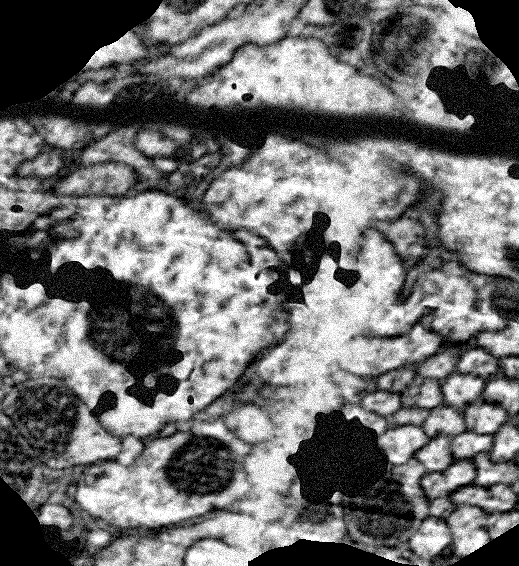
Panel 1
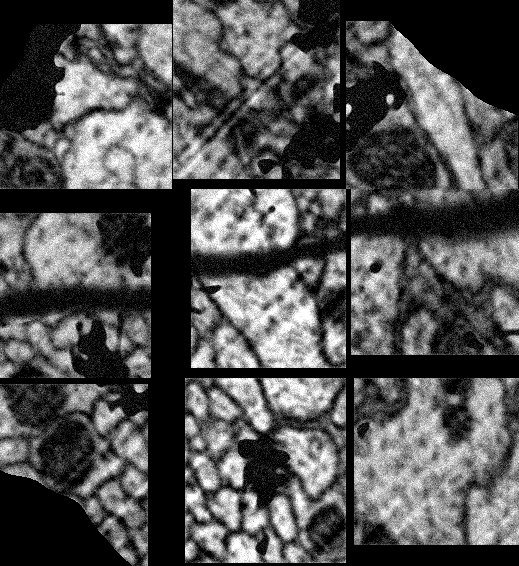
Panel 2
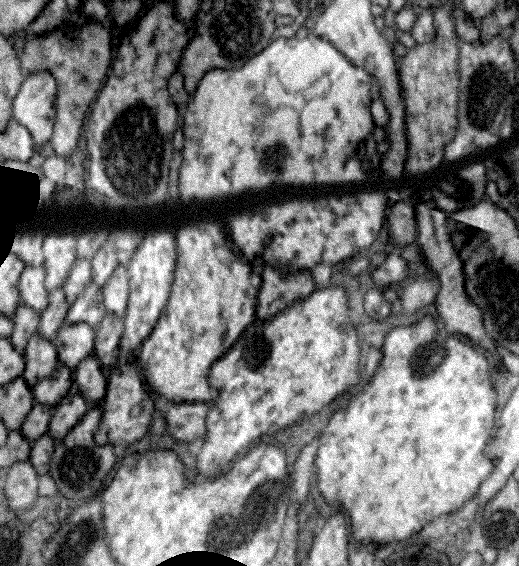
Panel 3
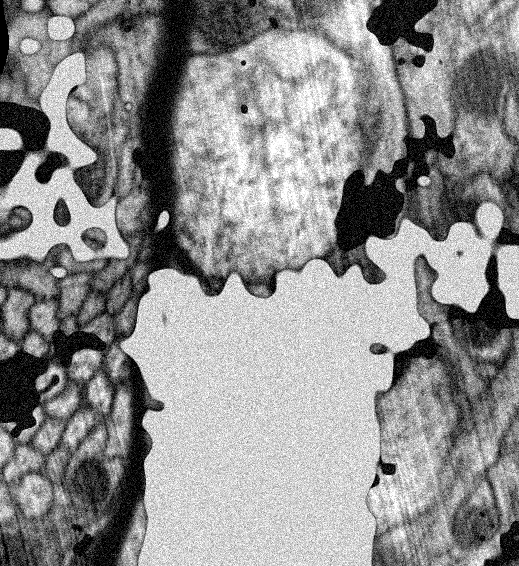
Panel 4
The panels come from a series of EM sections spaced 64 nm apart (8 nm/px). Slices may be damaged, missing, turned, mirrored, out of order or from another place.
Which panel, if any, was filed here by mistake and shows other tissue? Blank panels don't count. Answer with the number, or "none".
none

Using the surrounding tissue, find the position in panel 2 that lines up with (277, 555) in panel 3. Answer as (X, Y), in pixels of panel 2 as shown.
(503, 387)

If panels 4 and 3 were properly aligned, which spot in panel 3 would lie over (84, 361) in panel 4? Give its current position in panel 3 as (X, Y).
(74, 339)

